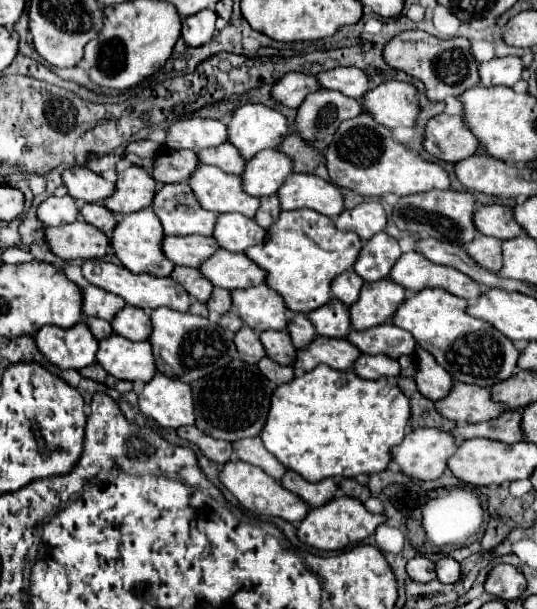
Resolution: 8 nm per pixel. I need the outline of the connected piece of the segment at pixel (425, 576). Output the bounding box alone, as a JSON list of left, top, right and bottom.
[406,556,436,582]

